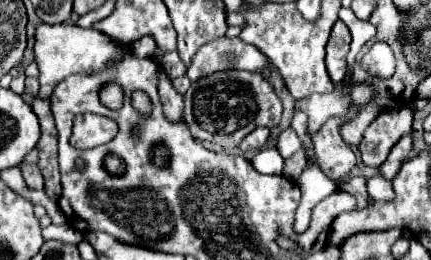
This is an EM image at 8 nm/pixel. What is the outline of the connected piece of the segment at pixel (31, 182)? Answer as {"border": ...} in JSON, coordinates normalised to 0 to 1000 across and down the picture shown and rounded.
{"border":[[[49,631],[49,662],[53,662],[58,708],[67,731],[95,731],[100,723],[100,677],[95,677],[86,631]]]}

